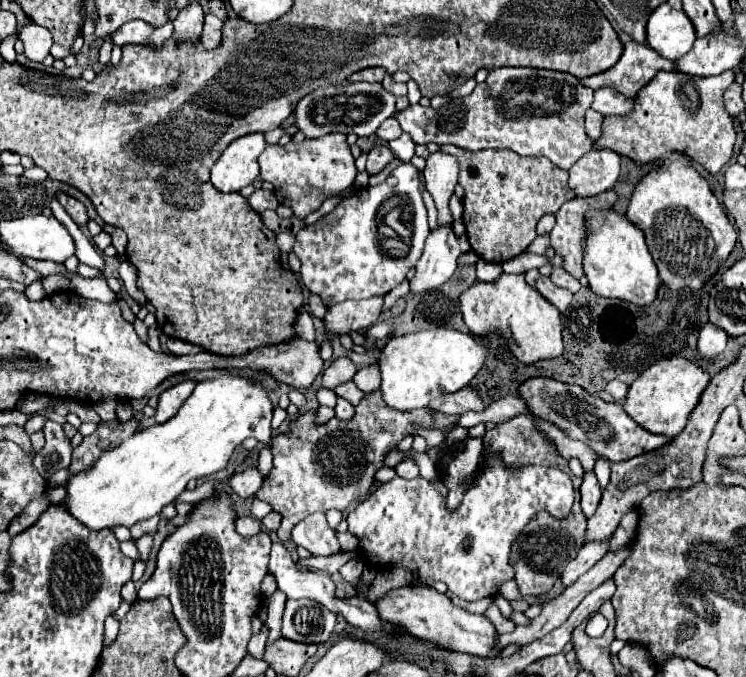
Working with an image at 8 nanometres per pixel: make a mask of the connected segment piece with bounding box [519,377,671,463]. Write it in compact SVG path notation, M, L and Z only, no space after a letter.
M531 377L521 383L519 395L527 403L527 409L535 417L559 427L571 439L593 445L593 449L601 457L609 459L611 463L627 461L641 453L659 449L671 441L671 437L667 437L667 435L653 435L653 433L645 431L623 411L621 405L605 403L603 399L587 393L579 385L561 383L561 381L549 379L549 377Z

